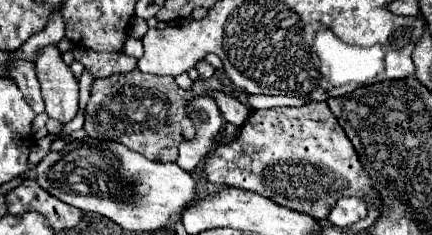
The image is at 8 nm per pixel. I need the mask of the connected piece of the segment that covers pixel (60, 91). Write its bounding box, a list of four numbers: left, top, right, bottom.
[36,46,78,124]

